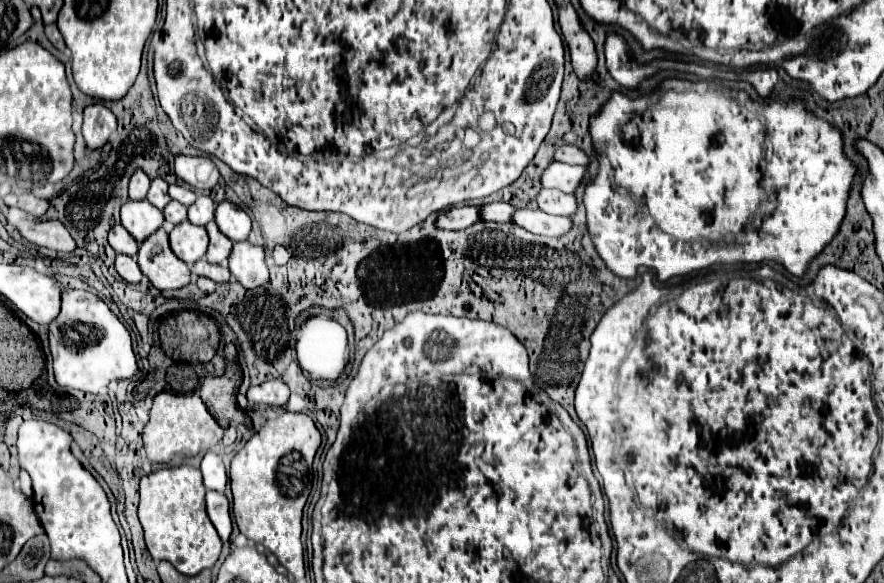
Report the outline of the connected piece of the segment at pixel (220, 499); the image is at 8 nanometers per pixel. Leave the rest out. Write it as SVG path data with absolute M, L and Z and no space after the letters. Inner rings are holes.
M206 491L206 509L212 525L216 527L218 535L222 541L228 541L232 533L232 523L230 523L230 513L228 513L228 499L224 493L216 491Z

